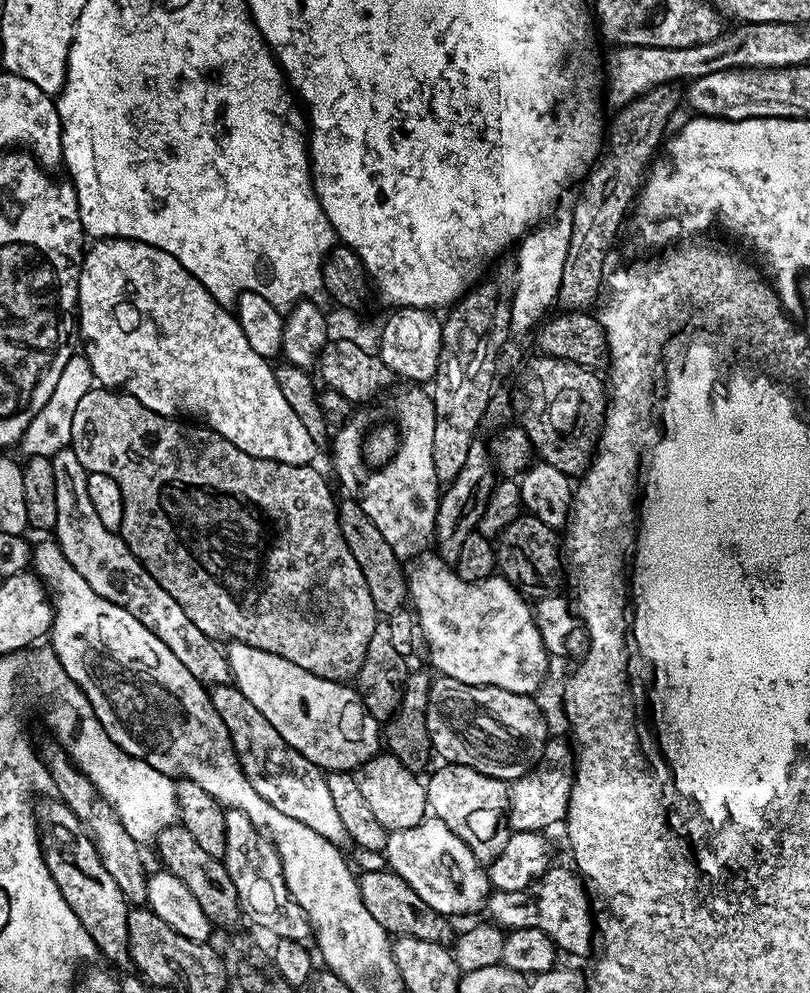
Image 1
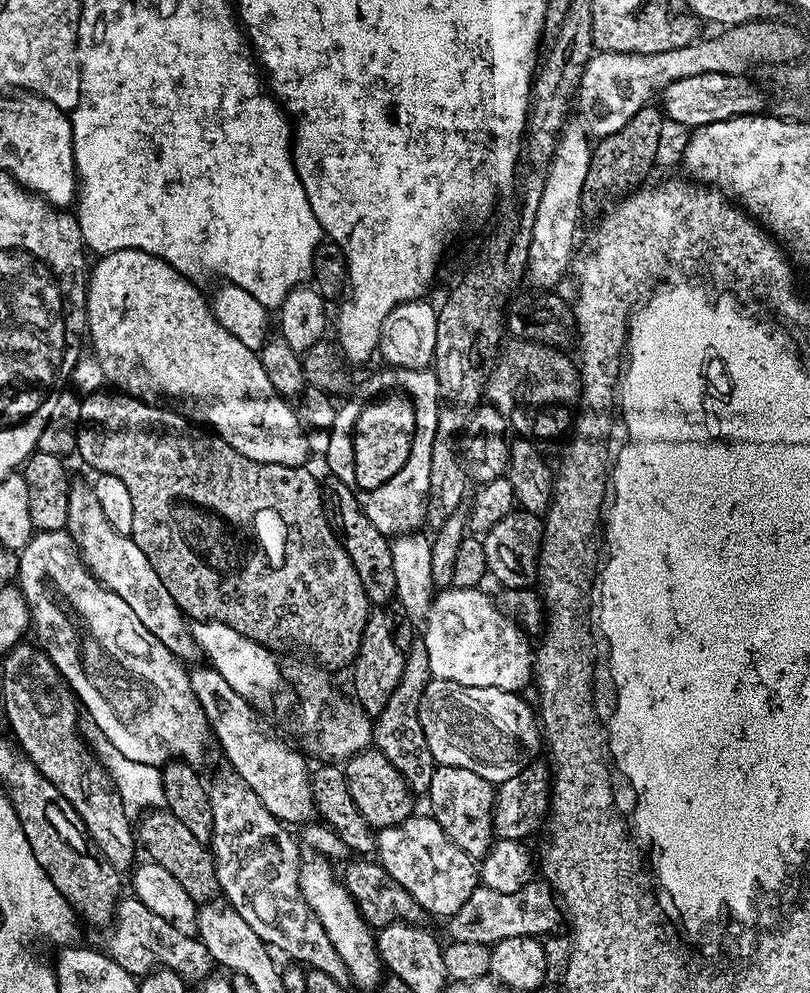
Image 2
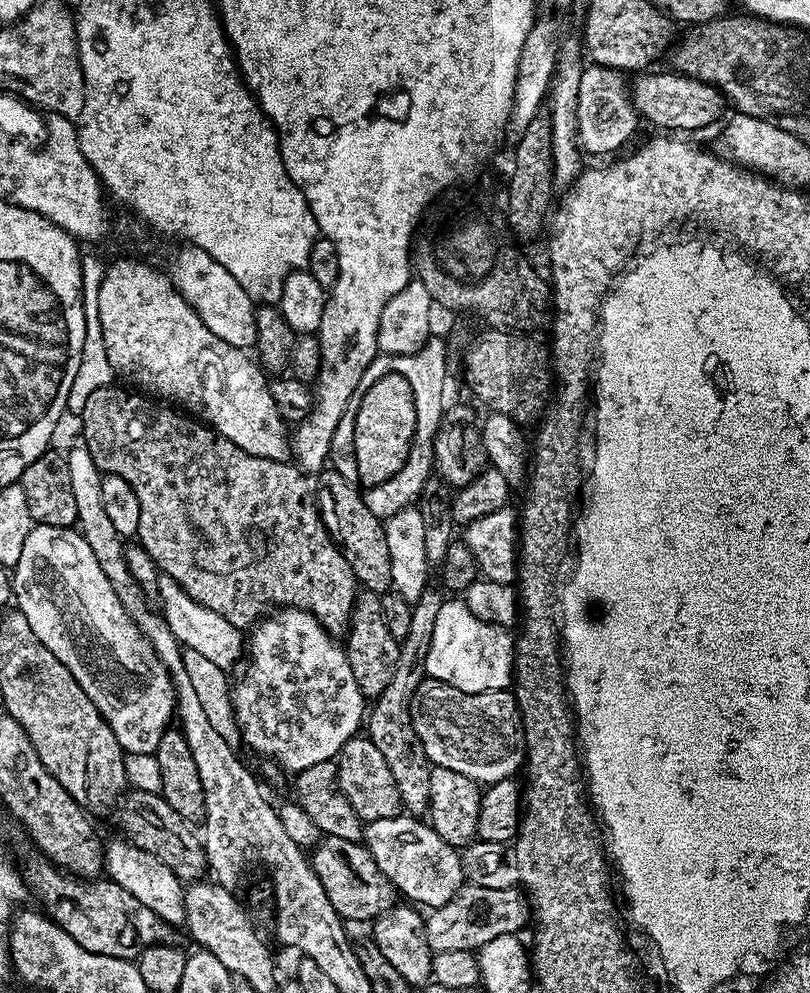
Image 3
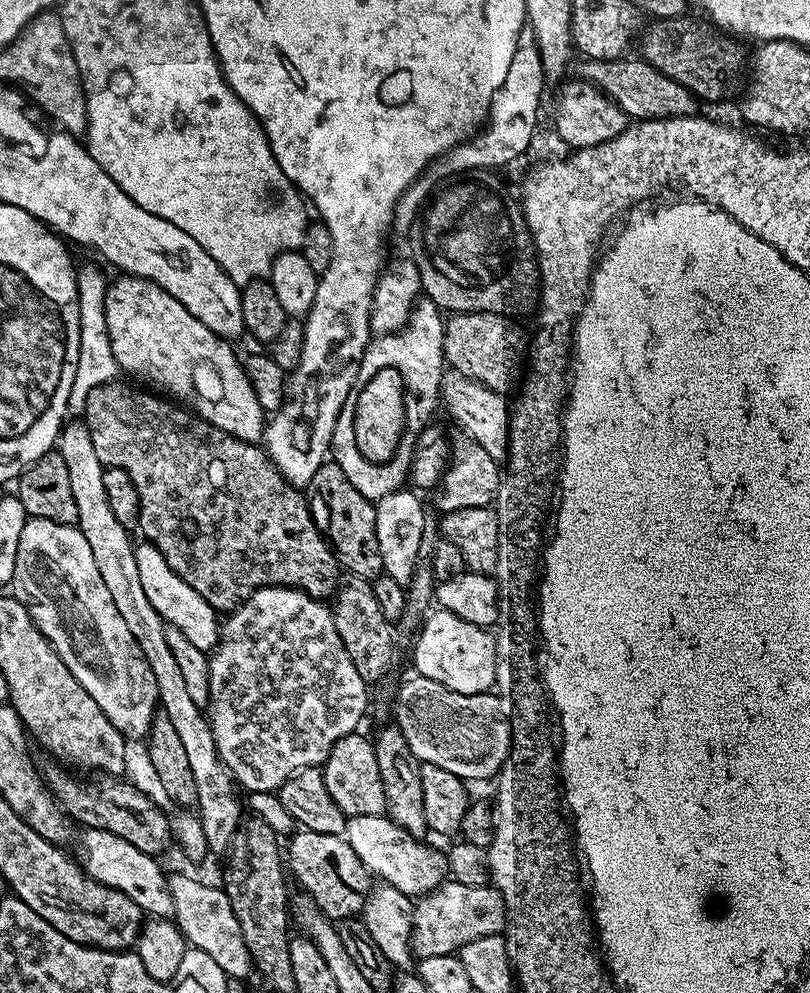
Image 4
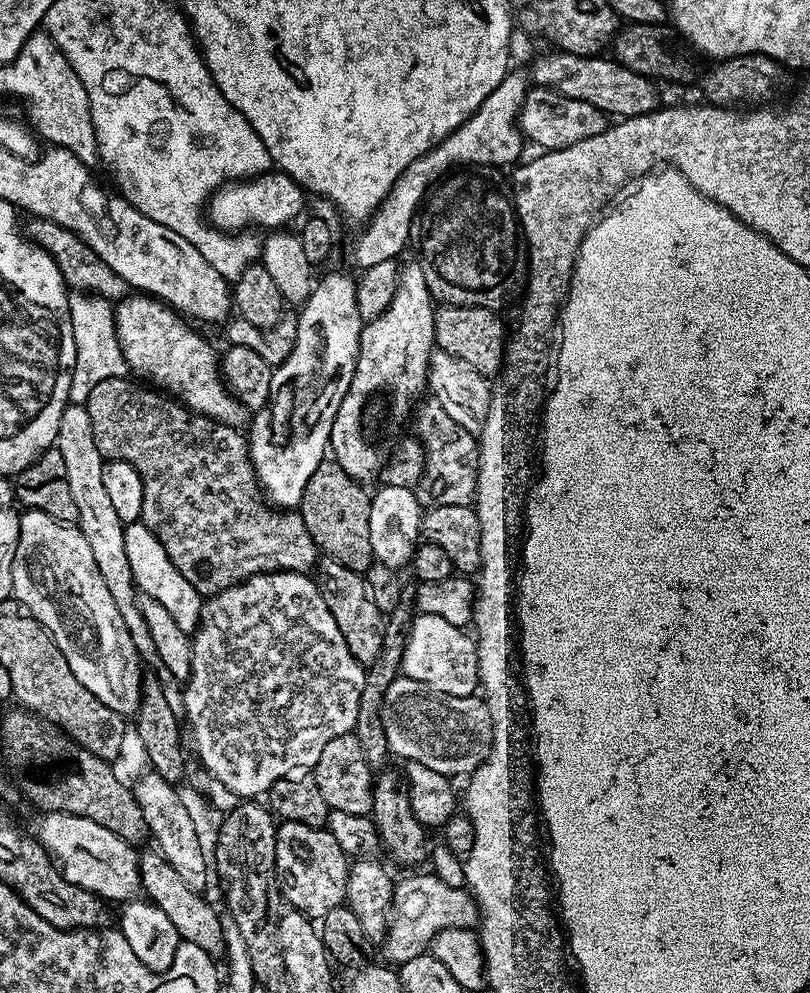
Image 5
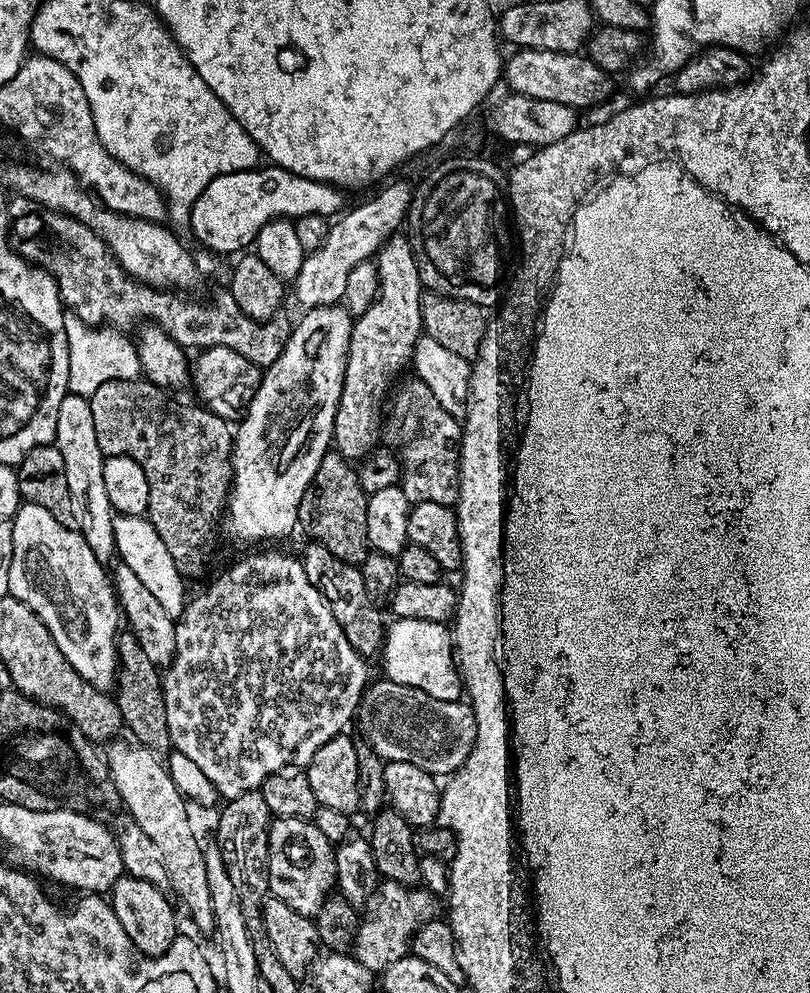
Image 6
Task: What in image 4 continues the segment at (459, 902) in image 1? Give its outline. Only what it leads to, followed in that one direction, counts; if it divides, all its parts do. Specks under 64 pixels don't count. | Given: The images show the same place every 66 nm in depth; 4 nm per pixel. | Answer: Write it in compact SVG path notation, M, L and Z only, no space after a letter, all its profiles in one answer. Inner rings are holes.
M387 815L356 816L345 821L345 840L369 873L407 896L419 898L437 888L449 875L448 857L426 842L414 838Z

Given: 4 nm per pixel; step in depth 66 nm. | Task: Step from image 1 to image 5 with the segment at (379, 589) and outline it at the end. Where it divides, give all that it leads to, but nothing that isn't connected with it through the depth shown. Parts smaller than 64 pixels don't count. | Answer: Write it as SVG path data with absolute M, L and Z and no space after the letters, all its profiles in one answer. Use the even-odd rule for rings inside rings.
M325 458L303 491L298 511L317 547L347 569L364 574L375 563L370 537L371 495L359 481L346 474L340 463Z

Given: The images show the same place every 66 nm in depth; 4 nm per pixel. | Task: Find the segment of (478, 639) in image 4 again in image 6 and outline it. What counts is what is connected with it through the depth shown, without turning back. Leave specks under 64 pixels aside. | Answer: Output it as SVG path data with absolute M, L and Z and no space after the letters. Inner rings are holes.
M393 619L387 625L382 657L383 675L402 686L425 691L430 698L457 700L462 696L460 670L454 655L452 634L447 623ZM393 622L393 624L392 624Z

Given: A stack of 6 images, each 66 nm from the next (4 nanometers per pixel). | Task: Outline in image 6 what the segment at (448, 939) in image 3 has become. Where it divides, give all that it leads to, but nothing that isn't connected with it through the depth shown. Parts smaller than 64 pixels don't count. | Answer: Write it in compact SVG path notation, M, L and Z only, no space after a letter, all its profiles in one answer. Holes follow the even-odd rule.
M385 879L381 881L377 888L373 891L370 898L370 910L364 920L361 919L357 925L357 929L352 941L352 954L366 968L375 974L383 973L383 971L396 961L400 961L406 956L411 949L411 940L414 937L419 925L425 924L437 917L438 906L434 902L436 896L433 892L429 892L425 887L403 887L400 883Z

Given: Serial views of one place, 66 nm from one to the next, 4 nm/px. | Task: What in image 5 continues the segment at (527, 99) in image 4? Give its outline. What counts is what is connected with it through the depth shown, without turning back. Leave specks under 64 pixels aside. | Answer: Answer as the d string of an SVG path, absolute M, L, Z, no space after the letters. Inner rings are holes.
M516 70L509 71L503 82L488 95L482 106L478 106L476 113L466 123L455 128L449 136L442 138L442 142L438 142L438 146L422 154L406 168L398 182L394 182L390 194L361 227L365 228L361 230L360 237L356 240L356 249L352 252L352 260L357 264L357 269L363 270L378 262L396 260L399 252L409 247L412 220L425 196L440 181L441 176L447 176L450 170L469 164L491 164L507 168L523 157L526 140L519 128L518 119L529 89L530 84L525 75L523 77Z

